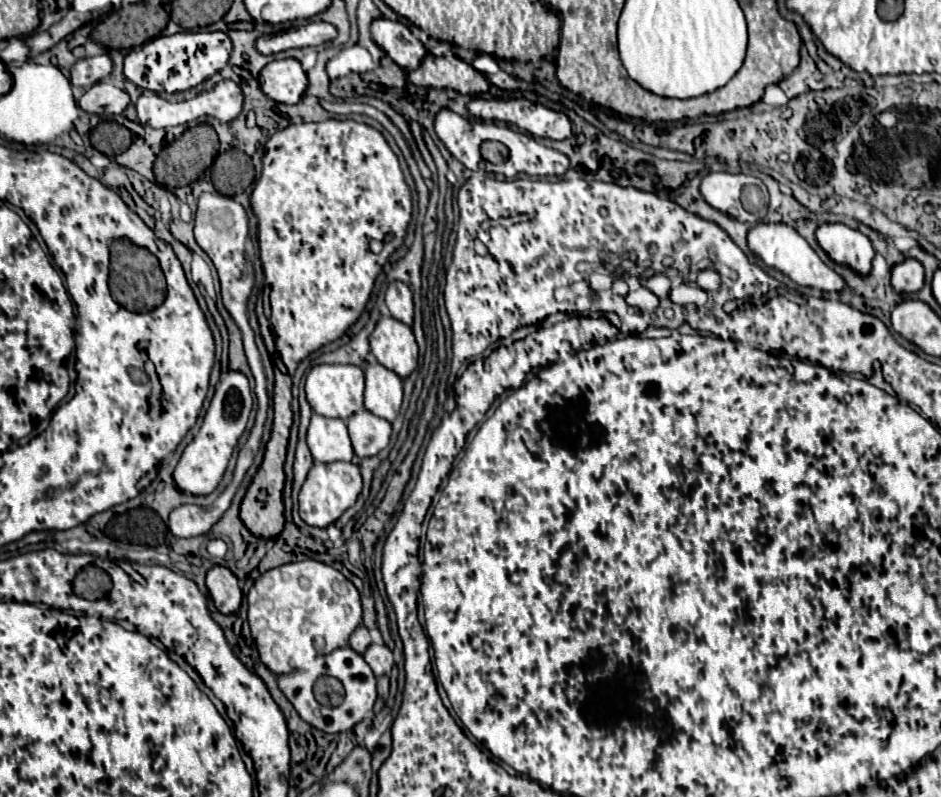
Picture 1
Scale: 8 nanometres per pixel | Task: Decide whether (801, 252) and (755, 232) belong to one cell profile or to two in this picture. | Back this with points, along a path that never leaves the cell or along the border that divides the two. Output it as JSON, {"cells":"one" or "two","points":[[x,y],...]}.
{"cells":"one","points":[[774,245]]}

